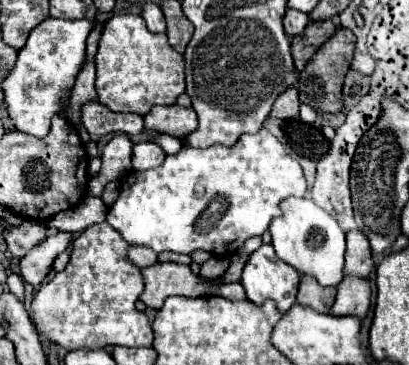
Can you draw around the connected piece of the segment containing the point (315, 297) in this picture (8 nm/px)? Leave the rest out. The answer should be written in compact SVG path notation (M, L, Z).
M308 274L302 276L296 300L300 306L310 306L314 312L330 312L334 298L336 298L336 286L324 288L314 280L314 276Z

